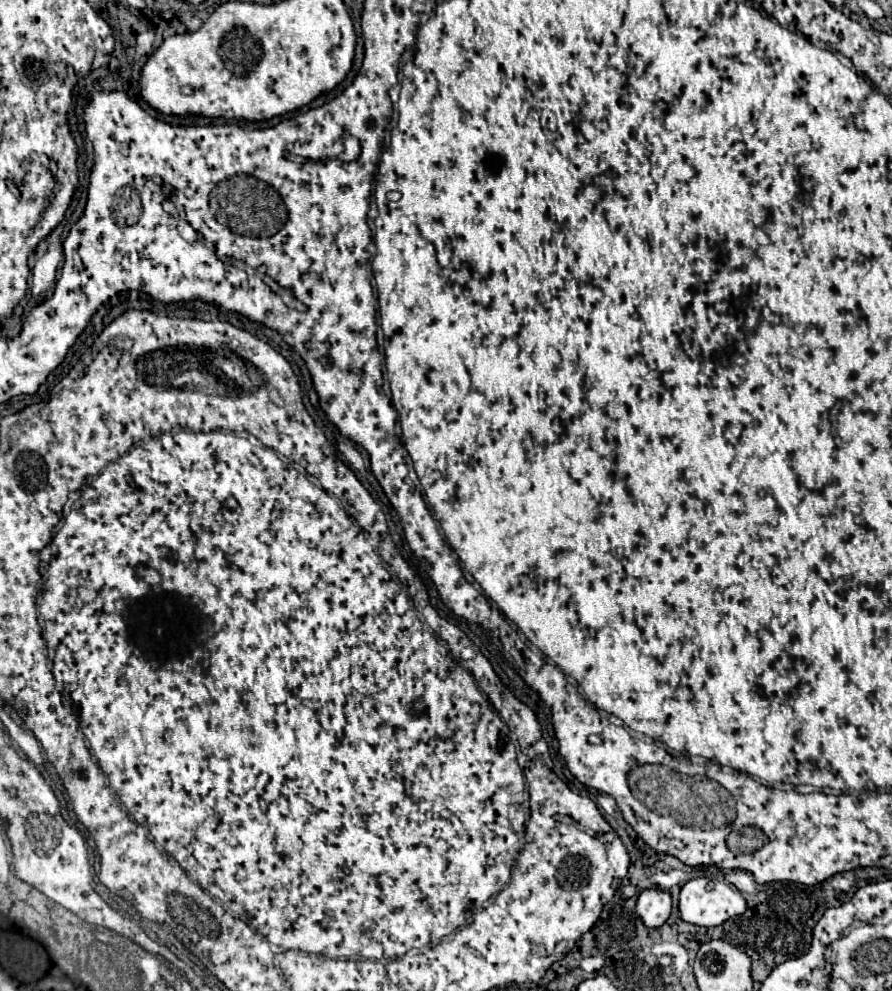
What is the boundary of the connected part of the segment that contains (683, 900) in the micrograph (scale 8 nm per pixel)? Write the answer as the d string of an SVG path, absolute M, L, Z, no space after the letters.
M693 878L681 888L679 914L697 926L719 926L747 910L743 894L729 882Z

